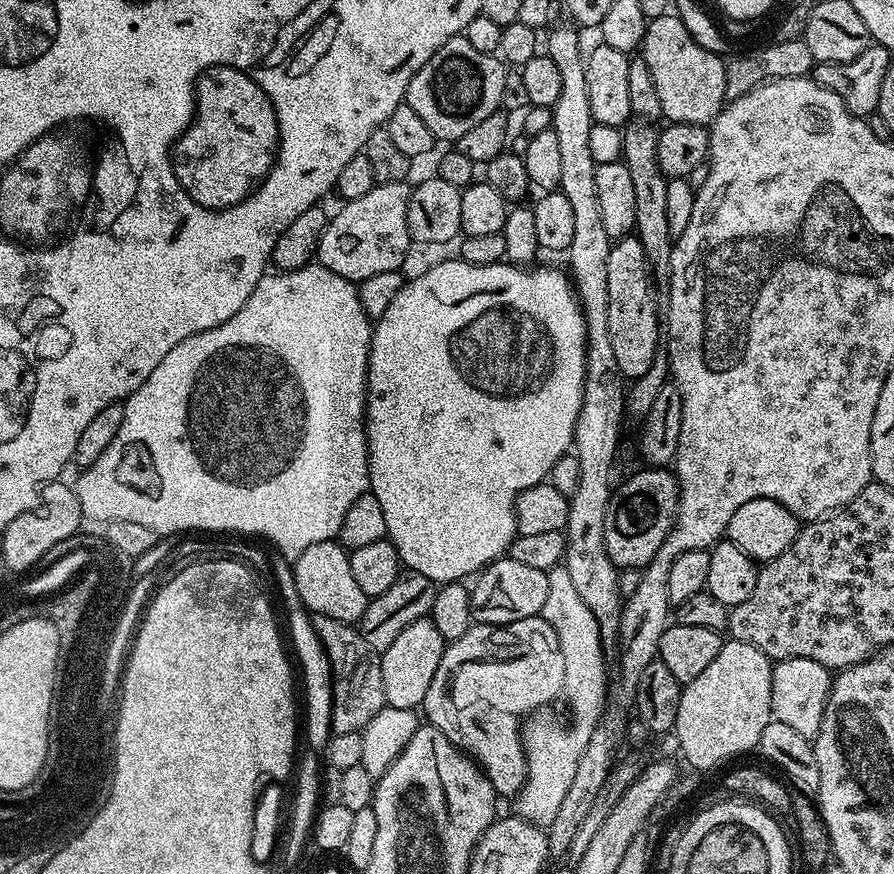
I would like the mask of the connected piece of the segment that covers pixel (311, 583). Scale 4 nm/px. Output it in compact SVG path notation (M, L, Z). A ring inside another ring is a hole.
M336 540L314 542L307 550L302 550L292 564L294 586L298 590L298 598L302 598L305 608L312 616L338 618L338 622L356 624L366 610L369 597L362 594L358 582L350 570L349 549Z

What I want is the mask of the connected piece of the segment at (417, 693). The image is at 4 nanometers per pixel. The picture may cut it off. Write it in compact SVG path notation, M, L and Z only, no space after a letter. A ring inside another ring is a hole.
M431 618L418 622L410 622L394 642L380 656L382 670L382 686L387 707L419 709L426 698L426 690L430 690L430 681L438 670L438 662L442 662L442 654L446 642L442 634L438 634L438 626L434 626Z

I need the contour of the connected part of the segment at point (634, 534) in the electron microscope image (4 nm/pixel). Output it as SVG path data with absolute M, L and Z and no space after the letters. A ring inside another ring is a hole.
M651 466L643 470L645 472L634 473L621 488L619 485L608 499L604 526L606 554L610 554L620 570L644 569L654 554L658 554L662 542L666 542L666 534L670 534L672 523L676 521L680 487L675 471Z

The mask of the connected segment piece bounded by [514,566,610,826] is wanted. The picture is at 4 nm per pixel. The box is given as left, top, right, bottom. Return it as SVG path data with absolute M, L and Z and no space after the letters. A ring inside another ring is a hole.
M564 567L551 568L547 574L546 606L542 615L545 622L554 630L562 654L562 692L565 697L568 695L569 724L559 724L555 714L548 712L552 710L537 710L522 724L528 777L514 797L514 812L523 820L529 820L537 826L547 826L554 818L558 806L562 806L562 798L566 798L566 790L570 790L570 782L574 782L578 758L582 758L582 750L586 750L590 734L602 719L602 709L610 689L610 672L608 676L607 670L604 669L606 649L600 640L594 614L590 614L590 606L586 606L586 602L578 598L570 582L570 574Z

